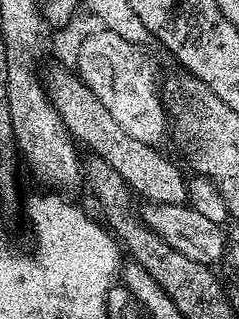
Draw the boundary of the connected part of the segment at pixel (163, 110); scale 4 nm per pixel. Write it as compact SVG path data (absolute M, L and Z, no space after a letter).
M98 27L79 45L75 70L92 95L96 95L96 99L108 107L112 119L116 119L116 123L120 123L128 135L140 139L140 143L158 147L166 137L168 109L160 96L158 65L153 55L145 53L142 48L139 42L124 39L116 31Z

